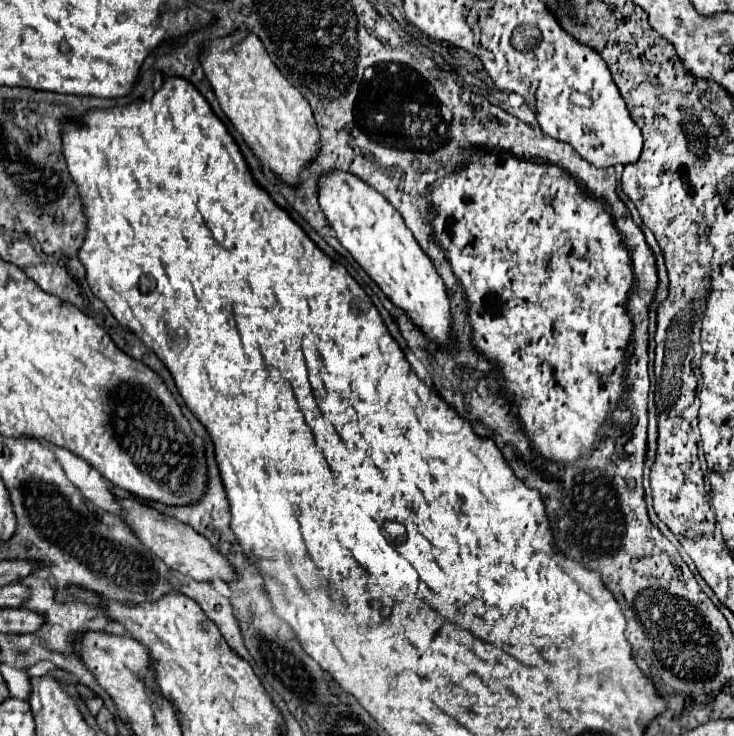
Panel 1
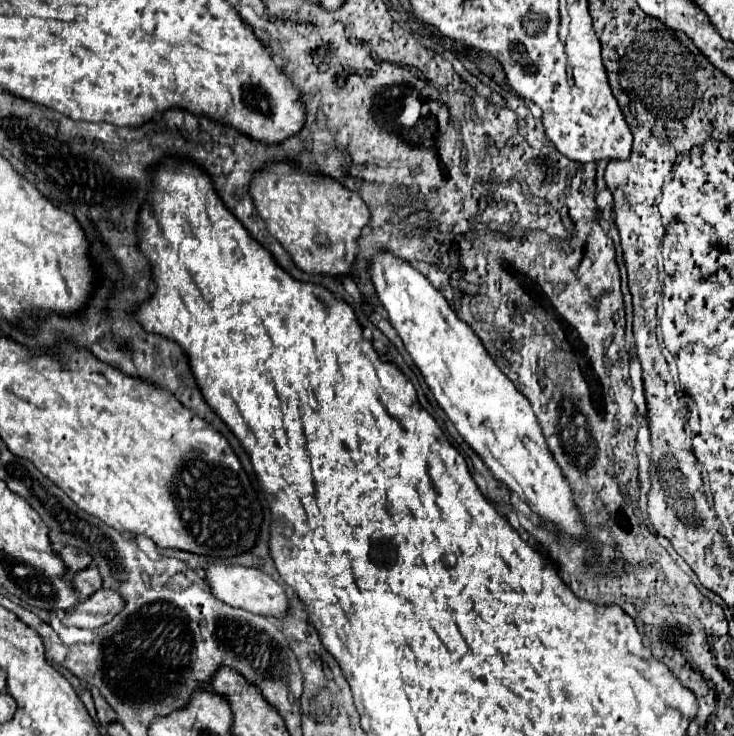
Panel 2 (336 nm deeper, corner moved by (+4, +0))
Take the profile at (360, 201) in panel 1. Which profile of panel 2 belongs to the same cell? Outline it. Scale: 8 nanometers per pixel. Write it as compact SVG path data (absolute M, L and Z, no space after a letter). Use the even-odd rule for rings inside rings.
M381 249L381 251L373 253L373 257L369 261L369 273L371 273L375 293L387 311L387 319L391 321L391 325L395 327L399 337L403 339L407 353L411 355L413 363L417 365L417 369L423 375L425 383L429 385L433 397L437 399L437 403L441 405L445 415L451 419L451 423L455 425L459 435L469 443L469 447L475 453L481 455L481 459L485 461L485 465L489 467L493 477L497 481L501 481L505 487L509 487L509 491L517 493L521 497L521 501L525 501L541 521L549 521L557 529L563 529L571 535L581 535L583 523L581 523L579 511L573 503L573 493L571 493L559 465L555 463L551 451L547 449L545 437L541 433L541 427L537 423L537 417L535 417L527 397L523 397L517 391L517 387L499 371L499 367L495 365L491 355L485 351L485 347L481 345L479 337L471 331L471 327L467 327L467 323L457 317L457 313L451 309L451 305L447 303L443 293L439 293L439 289L435 289L431 285L431 281L427 277L423 277L423 273L419 273L413 265L409 265L401 257L393 255L391 251Z

